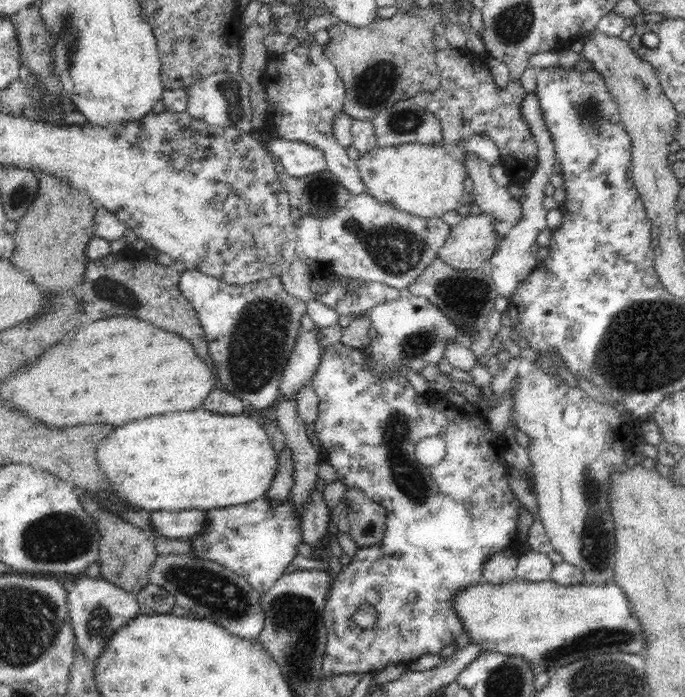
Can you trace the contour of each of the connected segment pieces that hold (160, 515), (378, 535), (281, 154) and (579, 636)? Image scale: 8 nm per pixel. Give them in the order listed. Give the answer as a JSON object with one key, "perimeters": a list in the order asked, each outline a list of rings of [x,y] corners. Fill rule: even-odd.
{"perimeters":[[[[164,510],[151,512],[149,530],[151,536],[190,539],[202,532],[206,510]]],[[[348,489],[344,494],[344,500],[331,510],[331,521],[337,530],[348,534],[359,548],[376,546],[383,539],[385,533],[386,509],[378,502],[370,500],[363,490]]],[[[269,136],[264,147],[279,160],[288,176],[301,178],[327,168],[324,153],[309,144]]],[[[515,578],[510,582],[504,584],[490,584],[490,583],[474,583],[473,585],[466,585],[465,589],[460,589],[453,596],[453,607],[461,620],[463,630],[470,636],[471,642],[477,644],[483,652],[499,652],[506,656],[519,656],[530,663],[532,667],[532,673],[538,674],[539,672],[548,671],[550,674],[556,673],[556,669],[571,664],[580,660],[580,658],[592,657],[595,654],[613,653],[613,652],[628,652],[630,654],[640,654],[644,652],[644,644],[646,644],[645,634],[643,634],[642,627],[637,618],[631,615],[631,608],[629,605],[630,600],[620,590],[620,587],[613,581],[606,582],[606,584],[586,584],[581,582],[574,586],[560,586],[552,580],[540,581],[540,582],[526,582],[517,581]]]]}

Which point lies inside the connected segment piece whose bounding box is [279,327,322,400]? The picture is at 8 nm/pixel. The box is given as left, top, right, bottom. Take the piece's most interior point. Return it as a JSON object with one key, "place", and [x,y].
{"place":[305,356]}

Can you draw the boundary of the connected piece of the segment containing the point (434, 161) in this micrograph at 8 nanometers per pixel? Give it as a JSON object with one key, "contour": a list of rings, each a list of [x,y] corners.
{"contour":[[[443,143],[377,146],[355,161],[360,180],[370,197],[410,215],[442,217],[447,212],[456,211],[465,193],[464,181],[468,175],[465,165],[450,156]]]}

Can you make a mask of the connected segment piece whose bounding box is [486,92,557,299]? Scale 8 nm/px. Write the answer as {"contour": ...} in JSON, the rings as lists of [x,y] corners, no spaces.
{"contour":[[[535,92],[527,93],[524,102],[522,102],[522,116],[530,131],[535,138],[537,144],[537,167],[536,170],[528,177],[526,181],[526,188],[524,188],[524,194],[522,194],[522,200],[520,200],[523,216],[521,222],[518,222],[517,226],[514,226],[510,231],[501,238],[500,248],[496,248],[493,256],[489,259],[486,270],[490,273],[494,282],[496,283],[496,290],[500,296],[509,299],[520,283],[532,273],[539,262],[537,258],[530,253],[530,247],[538,236],[548,227],[546,221],[547,211],[544,207],[543,201],[545,200],[545,186],[550,183],[550,176],[556,172],[554,164],[556,164],[556,151],[554,151],[554,141],[552,141],[552,135],[546,127],[546,121],[544,121],[544,115],[542,115],[542,109],[539,106],[538,95]]]}

